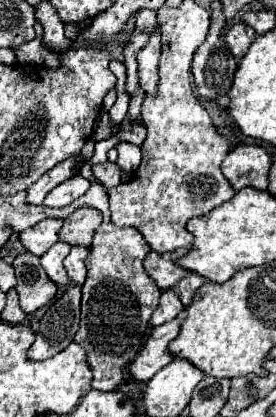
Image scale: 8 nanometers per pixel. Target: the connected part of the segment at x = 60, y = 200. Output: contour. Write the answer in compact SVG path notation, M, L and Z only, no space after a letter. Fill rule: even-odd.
M76 174L74 178L62 182L60 186L56 186L54 190L48 192L48 196L44 198L44 206L50 206L50 208L64 208L72 202L76 202L80 196L84 196L88 192L88 186L90 180L82 178L80 174Z

